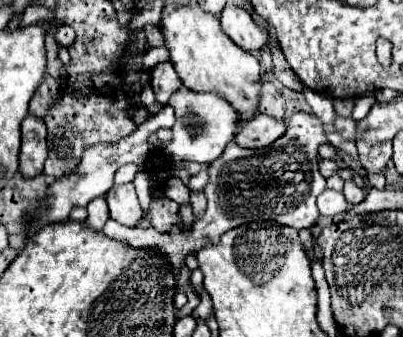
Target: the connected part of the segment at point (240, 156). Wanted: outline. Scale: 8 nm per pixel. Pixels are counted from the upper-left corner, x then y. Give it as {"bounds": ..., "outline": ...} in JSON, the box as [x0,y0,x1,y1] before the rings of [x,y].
{"bounds":[103,113,327,279],"outline":[[[295,113],[287,121],[285,135],[265,149],[243,149],[235,141],[225,147],[225,151],[209,165],[209,181],[203,189],[207,197],[205,215],[191,227],[181,229],[179,235],[159,233],[147,225],[129,229],[113,219],[105,223],[103,233],[133,249],[153,249],[157,255],[165,257],[175,279],[179,279],[189,253],[197,253],[207,243],[217,245],[223,233],[239,225],[251,221],[277,221],[295,229],[309,229],[319,217],[315,199],[325,189],[325,179],[317,169],[317,149],[321,143],[327,143],[327,135],[319,117]]]}

